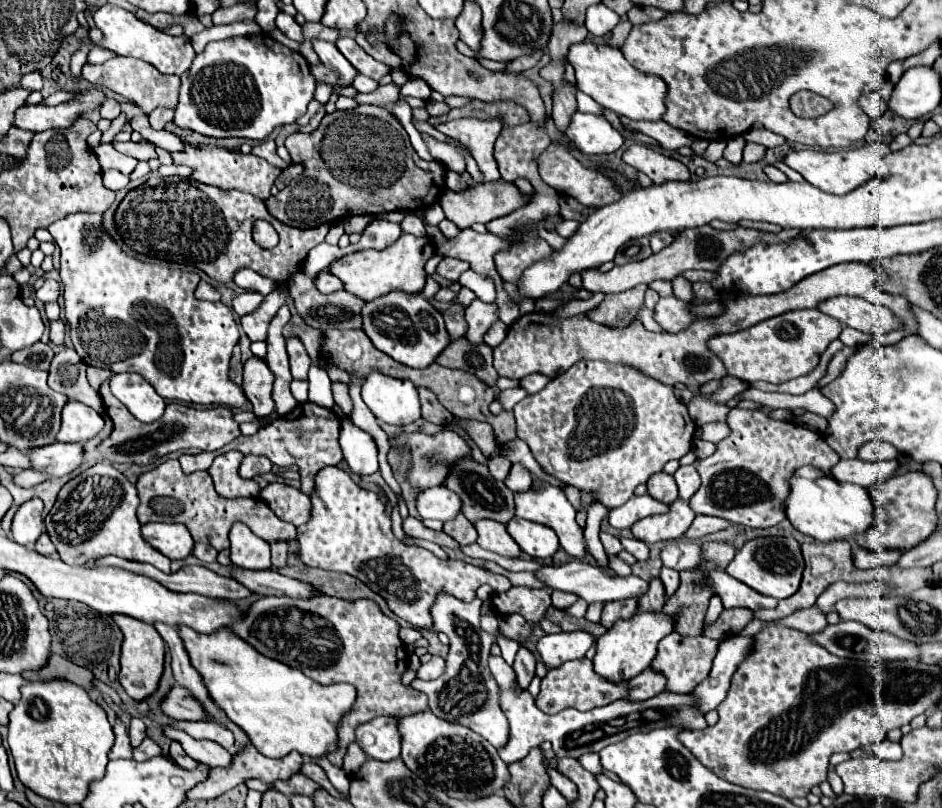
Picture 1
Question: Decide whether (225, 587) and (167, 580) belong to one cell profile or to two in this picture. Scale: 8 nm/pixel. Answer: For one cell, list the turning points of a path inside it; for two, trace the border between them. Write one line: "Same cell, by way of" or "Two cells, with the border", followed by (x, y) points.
Same cell, by way of (197, 580)

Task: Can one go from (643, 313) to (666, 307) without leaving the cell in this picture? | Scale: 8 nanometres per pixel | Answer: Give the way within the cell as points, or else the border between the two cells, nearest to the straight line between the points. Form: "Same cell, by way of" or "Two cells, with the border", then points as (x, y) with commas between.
Two cells, with the border (653, 309), (653, 318), (655, 319), (655, 322), (657, 322), (657, 324), (659, 324), (659, 326), (661, 326), (661, 328), (664, 331)

